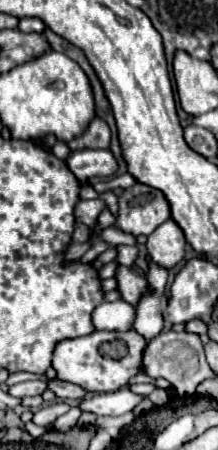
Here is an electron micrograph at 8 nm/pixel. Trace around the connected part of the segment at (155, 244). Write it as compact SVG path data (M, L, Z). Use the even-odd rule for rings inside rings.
M167 220L155 228L153 234L147 236L147 250L149 256L165 268L175 266L185 256L185 236L183 230L173 222Z

